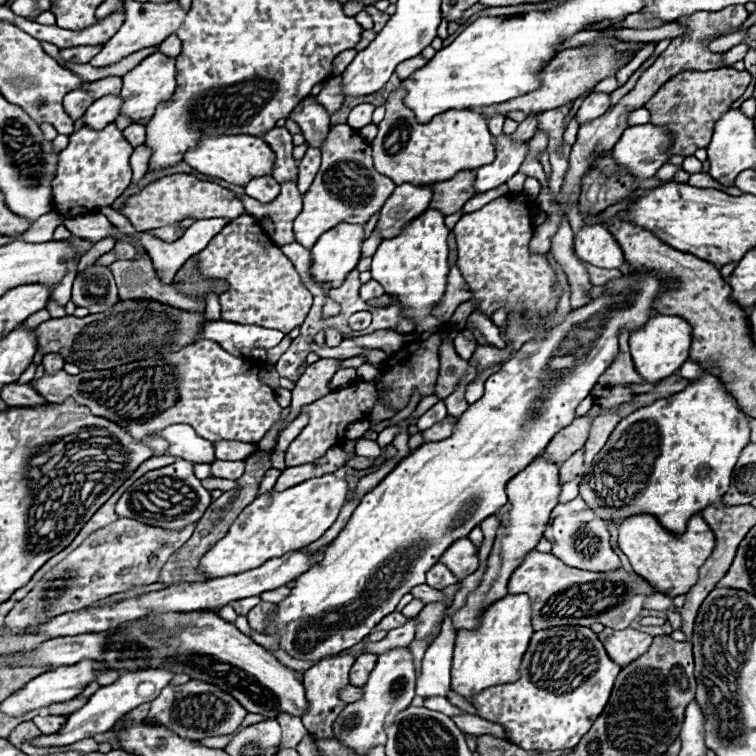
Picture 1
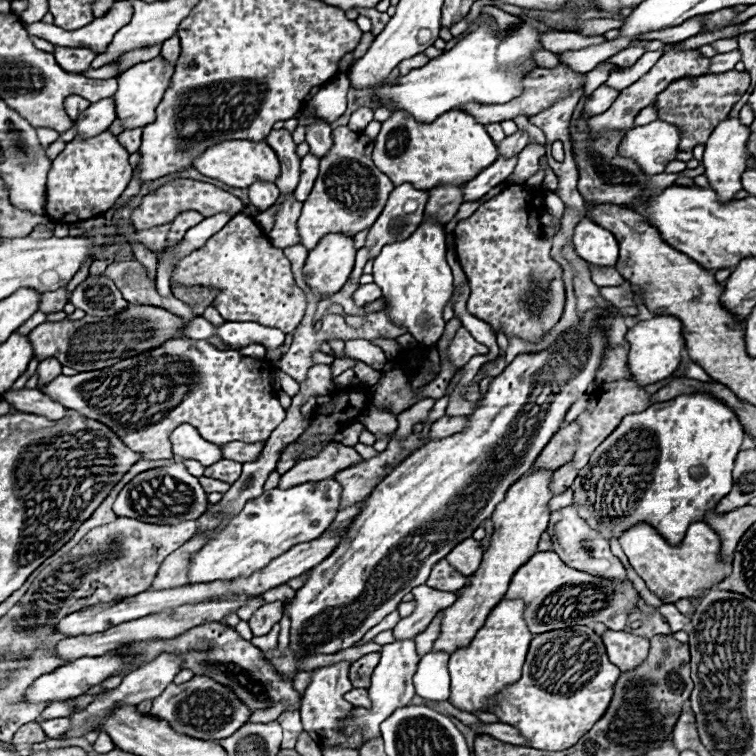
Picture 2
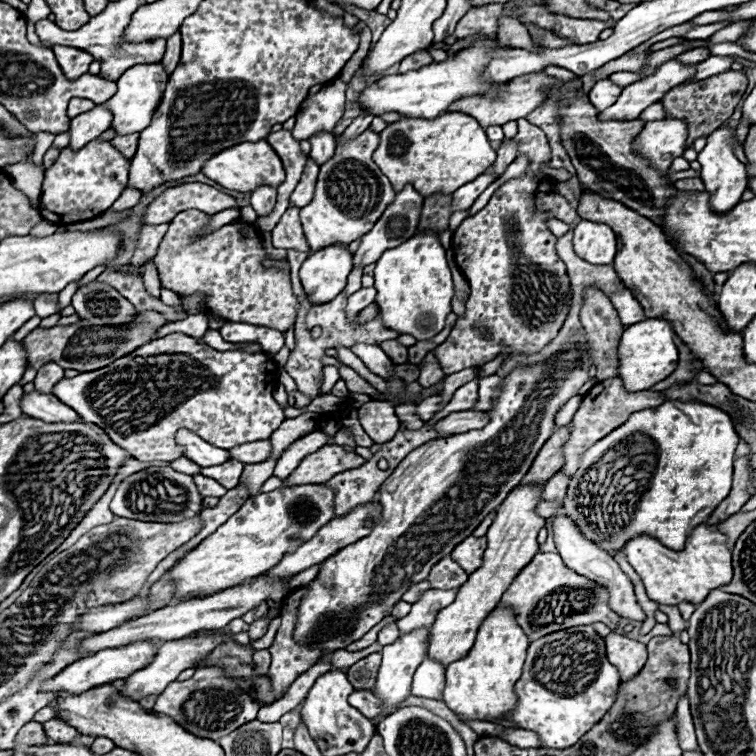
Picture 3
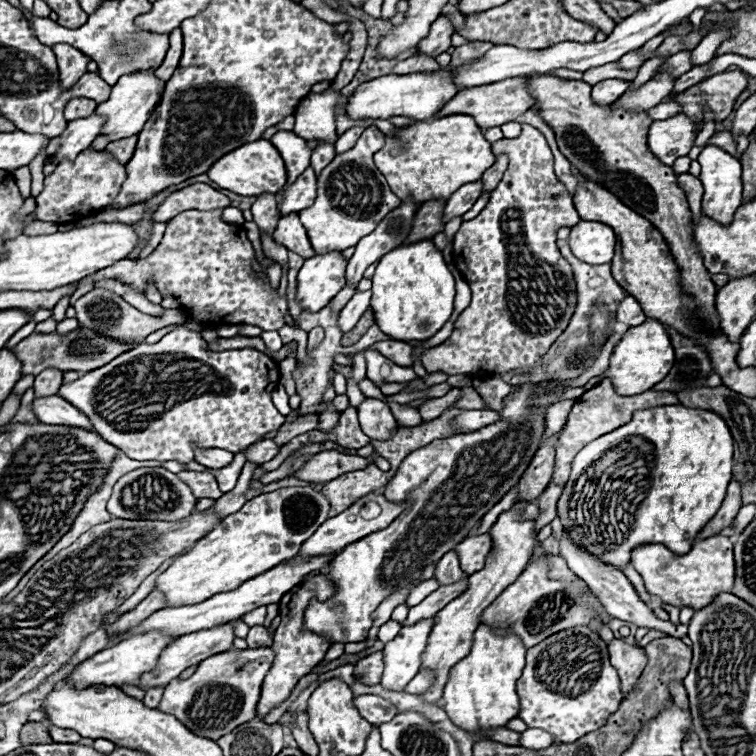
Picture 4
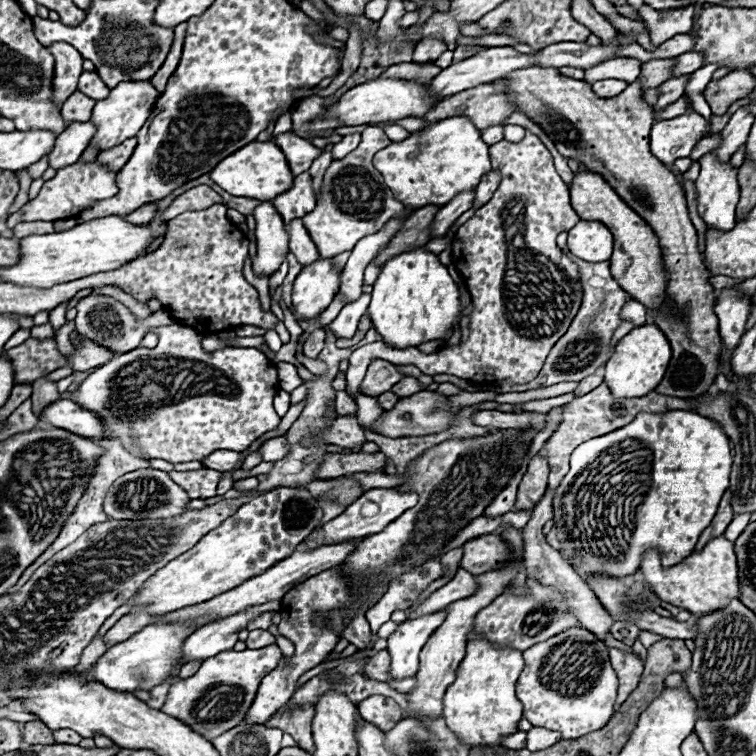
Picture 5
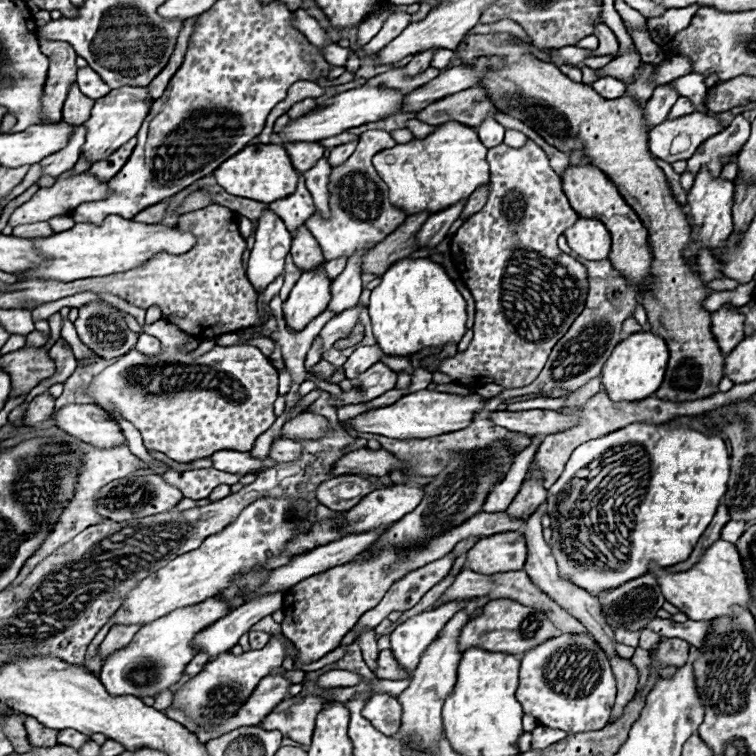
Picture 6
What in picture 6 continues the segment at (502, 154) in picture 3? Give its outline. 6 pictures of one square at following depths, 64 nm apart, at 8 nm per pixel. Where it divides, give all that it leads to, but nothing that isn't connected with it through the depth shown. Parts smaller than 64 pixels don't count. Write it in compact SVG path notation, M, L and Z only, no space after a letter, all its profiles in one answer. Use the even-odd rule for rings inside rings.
M484 184L484 186L480 186L470 198L468 198L468 202L466 202L466 206L464 206L464 210L462 210L462 216L472 216L474 212L478 212L484 204L486 204L486 200L488 200L488 190L490 190L490 184Z

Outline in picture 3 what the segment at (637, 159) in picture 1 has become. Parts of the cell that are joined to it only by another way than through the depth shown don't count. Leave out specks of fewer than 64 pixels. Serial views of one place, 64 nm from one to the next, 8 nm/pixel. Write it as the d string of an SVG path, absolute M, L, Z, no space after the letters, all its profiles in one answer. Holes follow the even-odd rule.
M654 120L654 122L646 122L644 128L640 130L640 134L634 138L634 150L642 158L646 158L654 170L666 172L670 168L672 160L682 156L684 140L686 140L686 122L682 122L682 120ZM652 130L658 130L658 136L650 136Z

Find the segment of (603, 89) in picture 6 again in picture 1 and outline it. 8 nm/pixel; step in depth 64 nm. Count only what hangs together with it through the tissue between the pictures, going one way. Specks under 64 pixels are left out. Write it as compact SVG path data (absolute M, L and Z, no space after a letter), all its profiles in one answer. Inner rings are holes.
M592 92L590 96L584 98L582 106L576 112L578 124L586 124L586 122L602 116L608 110L608 106L610 106L610 94L596 94L596 92Z

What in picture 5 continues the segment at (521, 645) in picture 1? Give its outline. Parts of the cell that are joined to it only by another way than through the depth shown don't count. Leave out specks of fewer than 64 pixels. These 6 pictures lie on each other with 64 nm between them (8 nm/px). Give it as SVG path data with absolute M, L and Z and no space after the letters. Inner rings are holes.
M478 636L468 642L466 656L456 670L456 680L448 686L444 694L444 718L450 730L454 730L464 744L474 746L500 746L500 738L514 734L518 730L518 720L522 718L522 702L514 694L516 680L524 668L522 652L510 646L494 646L490 640Z

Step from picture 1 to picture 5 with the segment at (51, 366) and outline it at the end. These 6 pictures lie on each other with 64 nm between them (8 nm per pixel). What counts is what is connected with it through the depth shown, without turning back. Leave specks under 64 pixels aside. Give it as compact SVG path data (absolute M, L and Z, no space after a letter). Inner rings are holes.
M46 376L38 378L34 382L34 392L32 392L32 410L38 416L42 412L42 408L54 400L58 400L60 394L56 390L56 382L48 382Z

